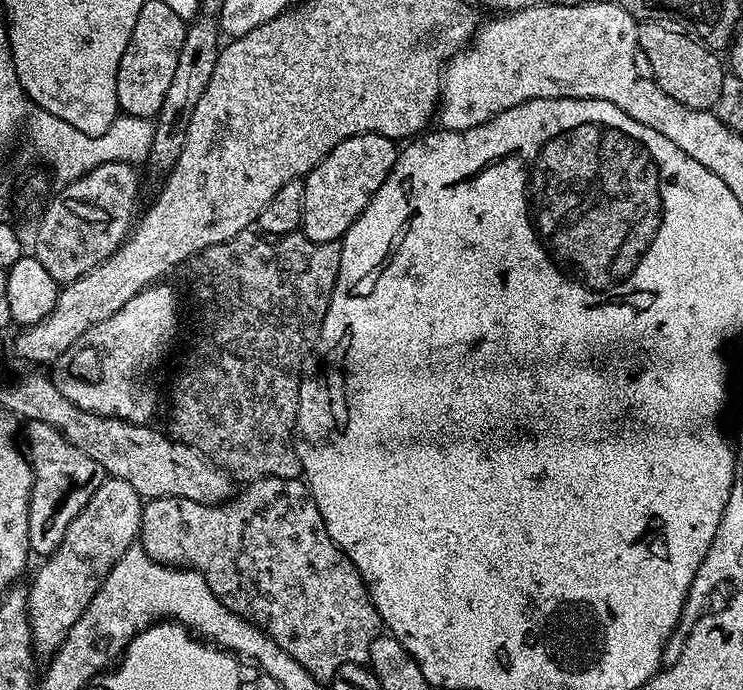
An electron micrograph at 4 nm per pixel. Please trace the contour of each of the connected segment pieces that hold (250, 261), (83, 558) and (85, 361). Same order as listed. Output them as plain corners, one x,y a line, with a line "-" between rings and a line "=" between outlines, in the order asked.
252,230
192,257
187,268
200,303
200,333
185,354
172,388
167,435
189,444
231,472
237,481
250,482
263,476
297,479
301,475
296,457
300,378
320,338
341,262
337,242
314,242
303,234
282,236
273,242
=
108,476
94,490
78,518
70,522
58,550
41,563
44,565
37,570
28,588
28,621
32,647
37,653
55,653
74,622
82,618
86,606
108,577
108,571
137,543
143,509
142,498
130,482
=
168,282
153,283
134,294
118,314
110,314
110,318
95,324
67,353
66,359
51,369
50,379
71,404
132,424
151,421
156,410
152,371
159,366
176,336
176,296
171,286
164,283

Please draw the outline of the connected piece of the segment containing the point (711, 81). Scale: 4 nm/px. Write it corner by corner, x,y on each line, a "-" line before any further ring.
649,20
637,23
636,46
639,52
646,54
646,59
654,69
652,79
662,90
666,90
666,94
691,108
715,109
722,94
726,68
713,49
706,47
695,36
666,30
666,26

